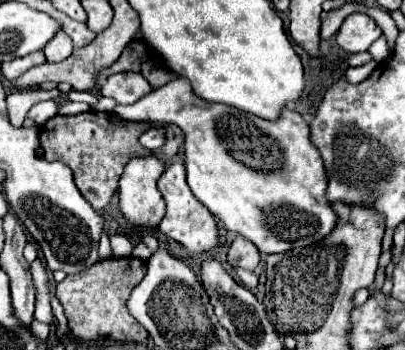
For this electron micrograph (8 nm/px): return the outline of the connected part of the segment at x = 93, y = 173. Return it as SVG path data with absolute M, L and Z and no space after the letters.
M87 111L73 117L55 115L49 119L39 133L41 147L43 147L43 159L47 161L63 161L71 167L75 185L81 191L81 195L91 203L95 211L101 211L111 197L117 191L117 181L123 173L123 167L133 157L147 157L155 155L163 161L169 161L183 143L183 133L177 125L165 125L165 145L157 151L149 151L139 143L139 135L147 131L149 123L127 123L119 121L113 113L99 113L99 111Z

